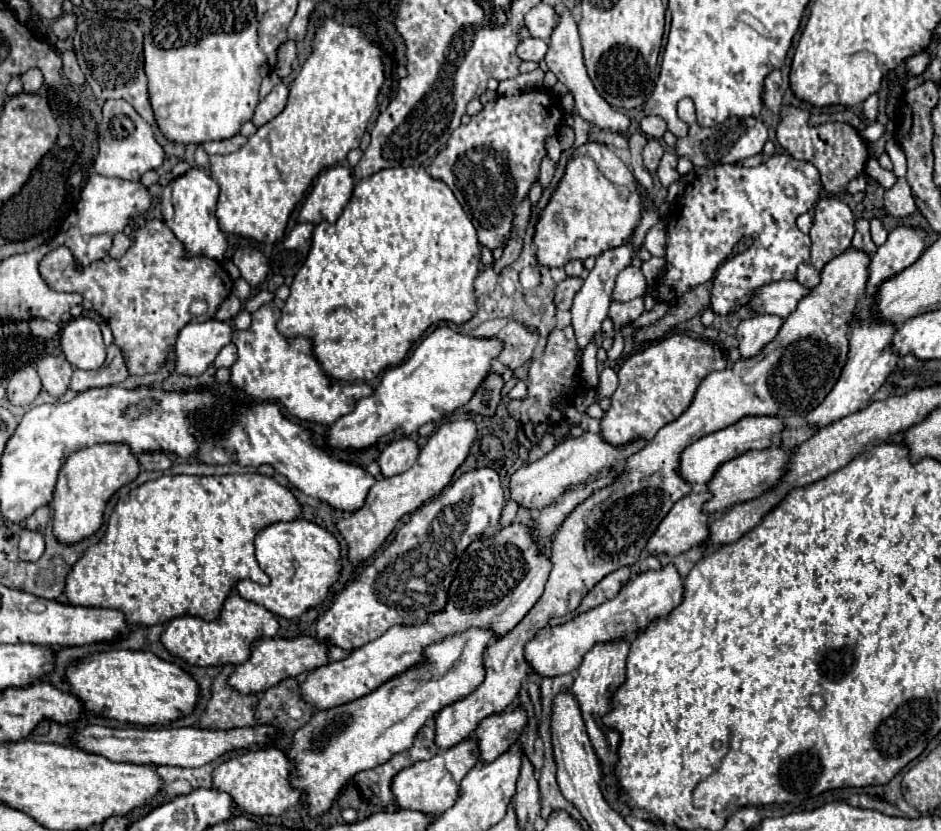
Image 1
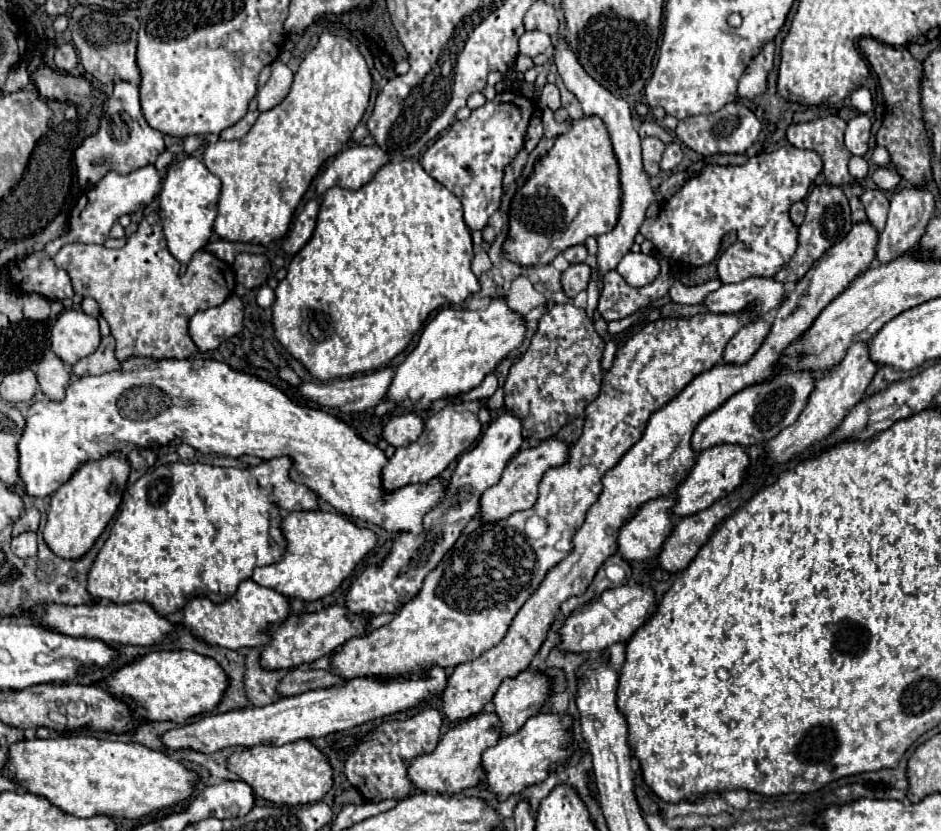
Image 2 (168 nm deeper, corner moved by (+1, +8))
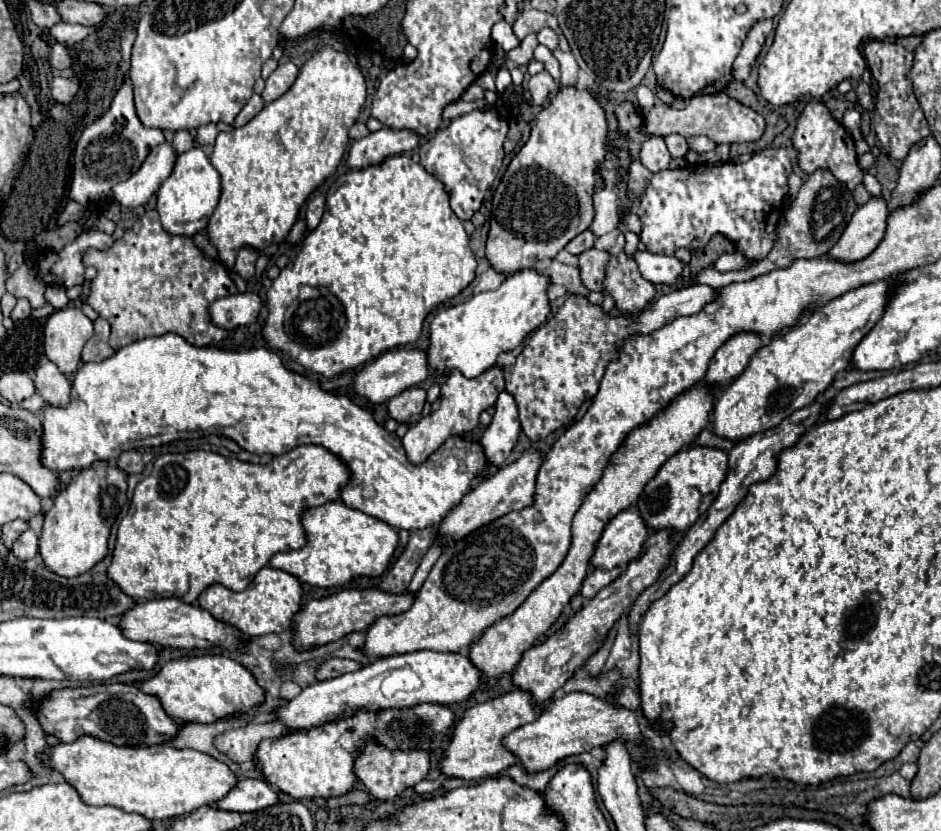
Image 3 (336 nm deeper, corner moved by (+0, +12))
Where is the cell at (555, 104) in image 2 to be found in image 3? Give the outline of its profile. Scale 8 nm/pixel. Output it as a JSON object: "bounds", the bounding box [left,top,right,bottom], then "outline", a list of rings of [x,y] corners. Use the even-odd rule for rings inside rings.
{"bounds":[534,45,560,83],"outline":[[[538,45],[538,47],[534,49],[534,59],[544,65],[544,69],[554,77],[556,83],[560,83],[560,67],[558,67],[558,61],[556,61],[556,57],[552,55],[550,49],[546,49],[544,45]]]}

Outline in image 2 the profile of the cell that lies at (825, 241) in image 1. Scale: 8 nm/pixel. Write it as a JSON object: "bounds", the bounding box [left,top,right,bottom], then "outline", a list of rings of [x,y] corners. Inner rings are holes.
{"bounds":[775,185,851,283],"outline":[[[817,185],[809,195],[807,195],[807,213],[805,221],[799,227],[799,247],[791,261],[775,275],[777,281],[781,283],[797,283],[805,273],[813,267],[813,263],[835,243],[839,243],[847,233],[851,231],[851,211],[849,211],[849,201],[841,187],[833,185]]]}

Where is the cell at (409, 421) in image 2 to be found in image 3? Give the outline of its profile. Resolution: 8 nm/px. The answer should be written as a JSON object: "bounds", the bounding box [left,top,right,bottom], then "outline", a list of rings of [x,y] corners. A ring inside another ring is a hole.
{"bounds":[388,387,426,423],"outline":[[[410,387],[388,401],[388,411],[390,417],[396,419],[398,423],[416,423],[420,419],[424,403],[426,403],[426,391],[420,387]]]}

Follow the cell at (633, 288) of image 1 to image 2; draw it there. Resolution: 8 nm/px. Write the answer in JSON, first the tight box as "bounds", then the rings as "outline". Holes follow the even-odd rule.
{"bounds":[617,251,659,287],"outline":[[[629,251],[617,265],[617,273],[631,285],[643,287],[649,285],[659,275],[659,263],[653,255]]]}

